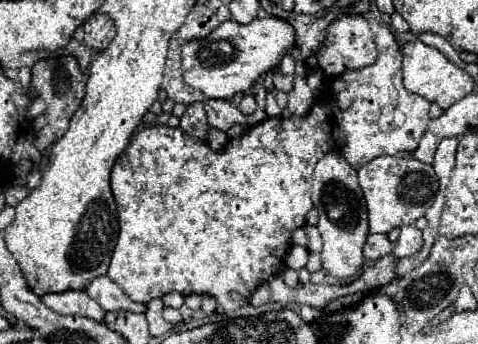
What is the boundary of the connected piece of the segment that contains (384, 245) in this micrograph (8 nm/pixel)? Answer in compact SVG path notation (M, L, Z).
M367 235L367 241L365 241L365 247L363 247L363 255L367 261L377 261L381 259L383 255L389 255L393 251L393 243L389 241L387 235Z

